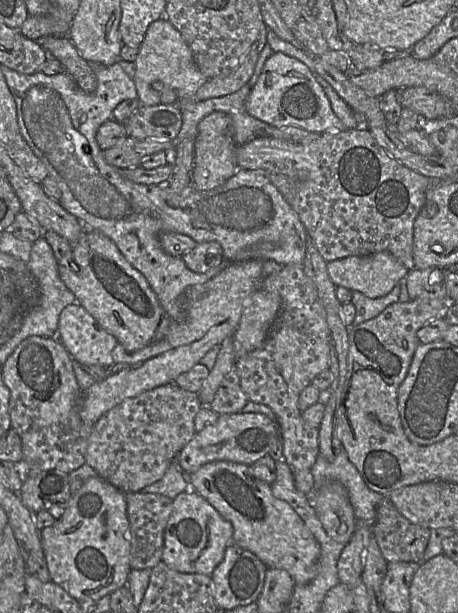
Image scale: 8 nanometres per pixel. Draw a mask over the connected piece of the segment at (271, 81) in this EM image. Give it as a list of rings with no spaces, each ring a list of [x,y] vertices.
[[[281,52],[272,53],[265,61],[257,82],[250,89],[246,110],[252,117],[275,128],[294,126],[313,133],[347,129],[333,112],[326,94],[307,66]]]

